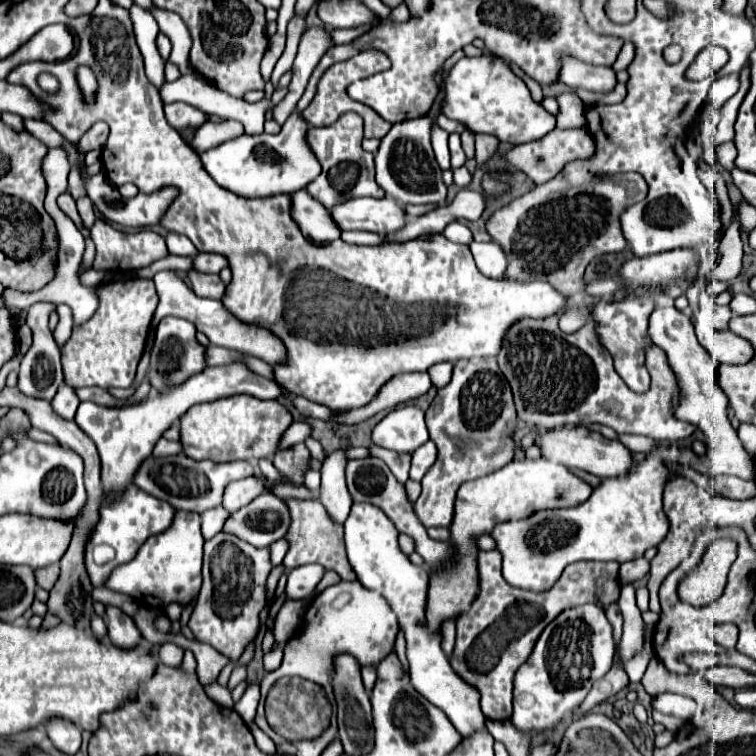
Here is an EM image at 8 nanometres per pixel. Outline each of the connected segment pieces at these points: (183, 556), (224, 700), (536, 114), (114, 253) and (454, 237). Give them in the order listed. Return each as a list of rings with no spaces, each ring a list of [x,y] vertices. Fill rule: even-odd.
[[[177,511],[171,527],[159,535],[149,537],[139,547],[131,563],[115,567],[105,581],[105,587],[117,593],[125,593],[149,609],[163,609],[168,605],[164,613],[174,622],[180,619],[183,610],[181,605],[187,605],[201,587],[201,563],[203,537],[199,529],[199,515],[191,511]],[[171,601],[179,601],[181,605]]]
[[[213,683],[213,685],[209,685],[207,689],[205,689],[205,693],[215,701],[215,703],[219,703],[219,705],[223,705],[223,707],[233,707],[233,699],[231,699],[231,693],[229,693],[229,689],[227,687],[221,687],[219,683]]]
[[[463,57],[445,77],[441,67],[435,75],[435,83],[439,91],[443,91],[441,113],[463,123],[473,133],[487,133],[499,141],[519,145],[537,141],[555,127],[555,115],[533,101],[527,85],[513,75],[513,71],[499,57]]]
[[[97,219],[91,229],[91,239],[95,241],[97,255],[93,261],[93,269],[123,269],[123,271],[135,271],[141,267],[151,265],[153,261],[167,255],[165,239],[153,231],[137,231],[137,233],[121,233],[107,225],[105,221]]]
[[[453,221],[453,223],[449,223],[445,227],[445,237],[449,241],[453,241],[453,243],[467,243],[469,245],[473,241],[471,231],[463,223],[457,223],[457,221]]]

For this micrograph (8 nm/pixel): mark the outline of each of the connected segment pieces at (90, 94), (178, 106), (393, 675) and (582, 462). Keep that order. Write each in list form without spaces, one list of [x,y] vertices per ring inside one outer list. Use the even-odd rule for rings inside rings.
[[[81,65],[77,67],[77,83],[79,83],[79,89],[81,89],[81,95],[86,101],[93,101],[95,95],[97,95],[97,79],[95,79],[95,73],[93,69],[89,69],[87,65]]]
[[[169,103],[165,105],[165,117],[175,127],[181,129],[185,125],[203,125],[207,121],[207,115],[187,103]]]
[[[395,653],[387,655],[387,657],[379,663],[379,667],[377,667],[377,677],[379,677],[379,679],[401,679],[401,677],[403,677],[403,667],[401,667],[401,663],[399,663],[399,659],[397,659]]]
[[[583,427],[541,433],[539,439],[537,439],[537,445],[541,447],[543,457],[559,461],[559,463],[567,465],[569,469],[575,467],[575,469],[589,471],[597,477],[621,477],[621,475],[627,475],[637,465],[637,461],[633,459],[633,453],[627,447],[623,447],[623,443],[605,439],[603,435],[591,433]]]

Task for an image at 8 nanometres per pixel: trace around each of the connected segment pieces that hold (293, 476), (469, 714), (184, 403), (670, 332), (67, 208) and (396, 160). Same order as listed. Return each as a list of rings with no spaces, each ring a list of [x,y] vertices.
[[[303,443],[293,445],[289,449],[277,451],[273,457],[273,465],[287,475],[287,479],[295,485],[303,485],[303,473],[305,473],[305,463],[309,459],[309,451]]]
[[[353,503],[351,513],[345,521],[345,547],[347,557],[357,573],[357,579],[373,591],[379,591],[391,611],[397,617],[399,631],[407,641],[407,661],[411,667],[411,685],[417,693],[421,693],[429,703],[445,711],[453,727],[461,733],[463,739],[485,729],[485,717],[479,709],[479,693],[477,689],[463,683],[463,679],[449,665],[449,657],[445,655],[441,641],[443,635],[431,631],[427,625],[425,609],[427,609],[427,589],[429,575],[423,567],[413,565],[405,553],[401,553],[397,545],[397,529],[387,519],[387,515],[369,503]]]
[[[233,363],[229,367],[209,367],[201,373],[189,377],[185,383],[171,387],[169,391],[153,393],[147,399],[123,407],[101,407],[93,401],[83,401],[77,409],[75,423],[95,441],[99,457],[101,457],[101,481],[103,489],[109,493],[117,493],[125,489],[141,461],[153,451],[159,437],[171,427],[181,415],[189,411],[189,407],[205,401],[217,401],[231,395],[253,395],[257,399],[279,399],[283,397],[283,389],[265,377],[259,377],[251,373],[247,367],[241,367],[241,363]]]
[[[657,307],[649,317],[649,337],[657,347],[661,347],[667,353],[669,365],[677,375],[677,383],[681,387],[681,403],[675,409],[675,415],[679,415],[679,419],[685,421],[695,421],[695,425],[705,433],[707,445],[713,449],[711,473],[725,473],[755,481],[753,459],[743,449],[737,431],[731,427],[727,419],[727,397],[717,383],[717,361],[699,345],[691,319],[675,307]]]
[[[61,193],[61,195],[57,197],[57,205],[61,207],[61,211],[65,211],[65,213],[77,223],[77,227],[79,227],[79,231],[81,231],[83,235],[89,235],[89,231],[85,231],[85,229],[81,227],[81,219],[79,219],[77,209],[75,209],[75,199],[73,199],[69,193]]]
[[[417,117],[417,119],[395,123],[391,131],[381,139],[379,151],[375,153],[377,183],[385,189],[387,195],[399,199],[401,203],[415,203],[415,205],[429,205],[429,203],[443,205],[445,203],[447,187],[441,179],[441,169],[431,149],[433,125],[435,125],[435,119],[431,117]]]

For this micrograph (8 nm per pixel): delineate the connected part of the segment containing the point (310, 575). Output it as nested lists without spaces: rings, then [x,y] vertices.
[[[301,565],[297,569],[289,571],[289,579],[287,579],[287,597],[291,599],[305,599],[313,593],[315,585],[321,581],[323,577],[323,567],[317,565]]]

